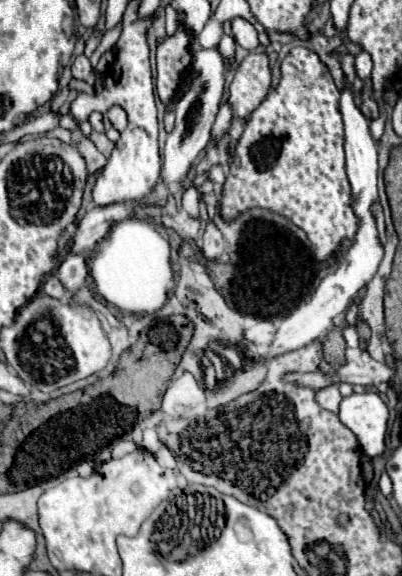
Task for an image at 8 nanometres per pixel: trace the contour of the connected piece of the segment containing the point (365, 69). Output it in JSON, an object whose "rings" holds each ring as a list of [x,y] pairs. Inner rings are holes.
{"rings":[[[361,52],[355,56],[355,70],[357,70],[357,76],[361,80],[367,80],[371,76],[371,70],[373,70],[373,60],[371,60],[371,54],[367,52]]]}

